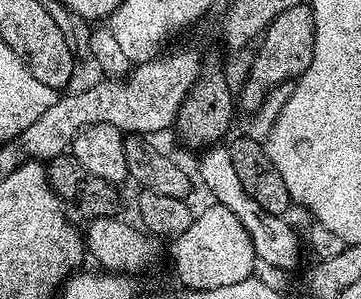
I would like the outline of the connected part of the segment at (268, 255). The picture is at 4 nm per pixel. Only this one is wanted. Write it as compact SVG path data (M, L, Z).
M216 143L210 147L204 148L203 153L199 157L199 177L203 180L203 185L212 193L214 200L218 204L229 207L237 219L241 219L241 225L245 227L245 231L249 231L249 239L253 243L253 249L255 251L256 258L260 262L263 261L267 265L276 265L279 269L291 269L299 261L299 241L301 245L301 237L295 234L295 229L293 226L287 222L288 218L286 216L278 217L273 215L269 211L265 211L257 203L257 199L253 199L249 195L249 191L245 191L245 187L241 187L241 179L237 179L237 171L233 167L233 159L231 158L231 150L226 144Z

